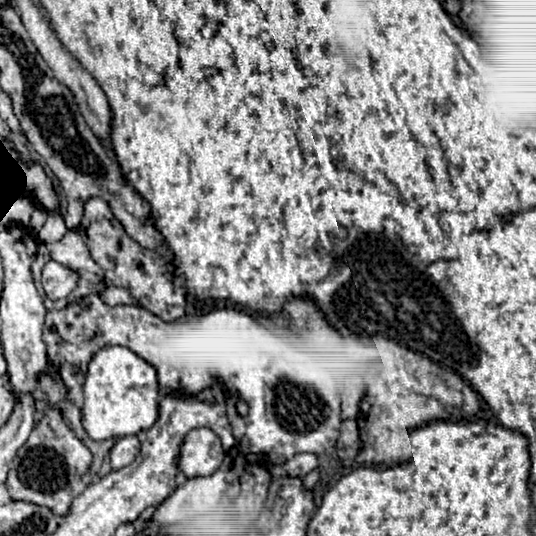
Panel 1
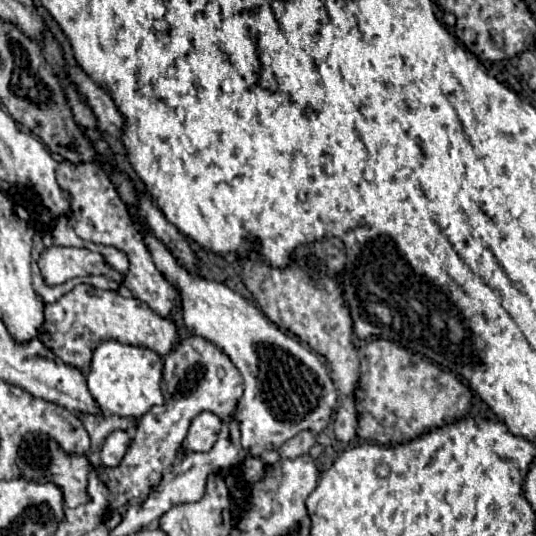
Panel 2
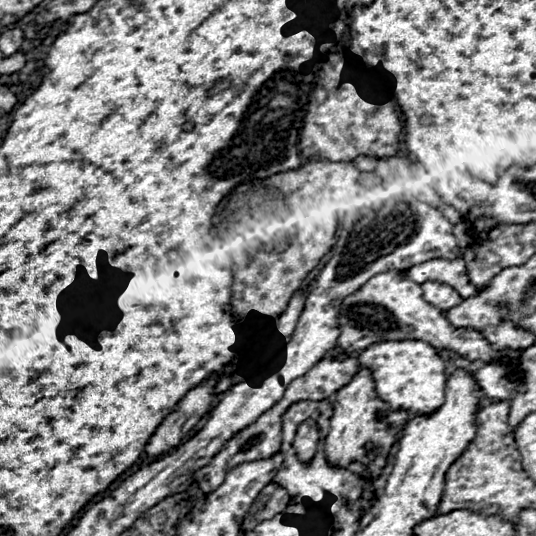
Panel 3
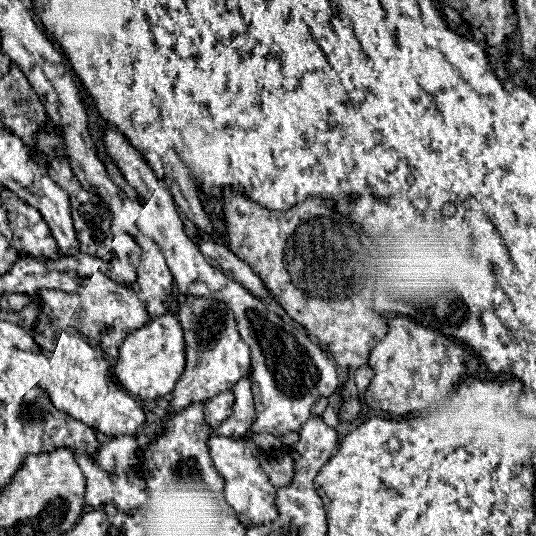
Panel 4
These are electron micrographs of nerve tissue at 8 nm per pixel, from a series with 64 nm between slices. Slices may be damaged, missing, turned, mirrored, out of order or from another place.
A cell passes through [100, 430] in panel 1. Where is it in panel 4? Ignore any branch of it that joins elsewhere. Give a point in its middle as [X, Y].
[151, 360]

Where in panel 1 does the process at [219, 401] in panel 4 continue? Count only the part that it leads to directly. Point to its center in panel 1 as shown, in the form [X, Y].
[201, 453]

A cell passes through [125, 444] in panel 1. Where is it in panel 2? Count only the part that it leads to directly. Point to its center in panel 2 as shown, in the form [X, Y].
[119, 443]

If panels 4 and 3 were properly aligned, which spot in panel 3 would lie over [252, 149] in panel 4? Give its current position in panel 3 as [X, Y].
[176, 311]

